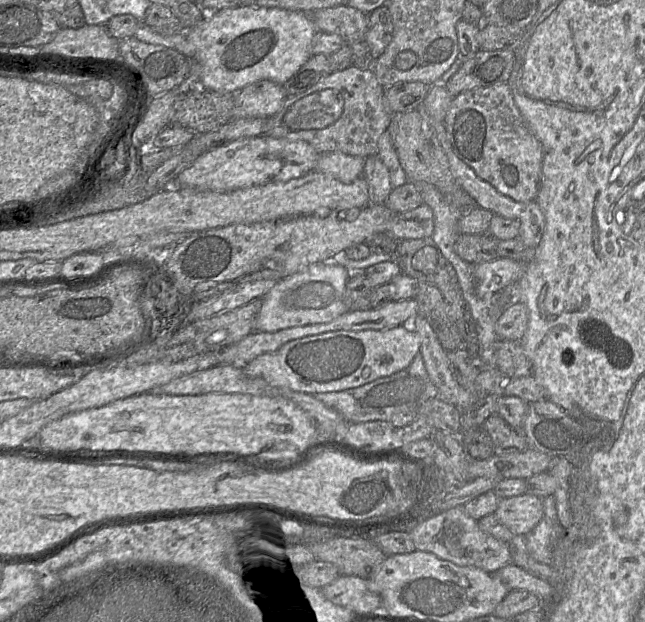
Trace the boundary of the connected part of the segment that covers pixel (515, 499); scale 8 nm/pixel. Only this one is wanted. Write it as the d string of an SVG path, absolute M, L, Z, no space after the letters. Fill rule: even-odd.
M528 493L504 498L494 514L513 534L526 535L543 518L543 501Z

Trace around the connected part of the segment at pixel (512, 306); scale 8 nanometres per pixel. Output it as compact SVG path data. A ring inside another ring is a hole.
M513 301L502 312L495 324L498 339L520 341L528 326L528 310L521 301Z

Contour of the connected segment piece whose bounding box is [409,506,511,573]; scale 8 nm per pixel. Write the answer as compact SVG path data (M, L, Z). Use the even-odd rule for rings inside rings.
M463 506L428 515L409 532L417 550L428 551L439 558L461 566L474 566L495 573L511 563L508 542L504 542L482 531L478 520L466 514Z

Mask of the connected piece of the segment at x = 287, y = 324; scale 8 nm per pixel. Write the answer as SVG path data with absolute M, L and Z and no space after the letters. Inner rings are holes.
M334 262L311 264L305 269L277 281L261 299L262 305L255 321L255 331L276 332L287 328L328 323L348 312L344 292L350 273Z

